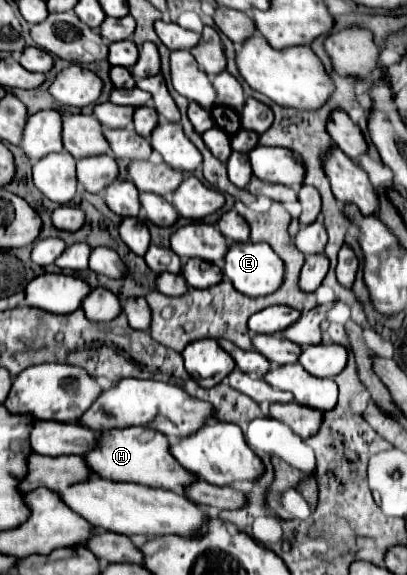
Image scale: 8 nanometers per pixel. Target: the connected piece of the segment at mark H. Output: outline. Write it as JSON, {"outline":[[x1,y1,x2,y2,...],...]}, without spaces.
{"outline":[[130,427,126,431,110,431,100,435,98,447,84,455,86,463,92,467,96,475,110,481,126,481,138,483,146,487,162,487,162,489,184,489,198,481,198,477,184,469,170,453,168,439,154,429,148,427]]}

